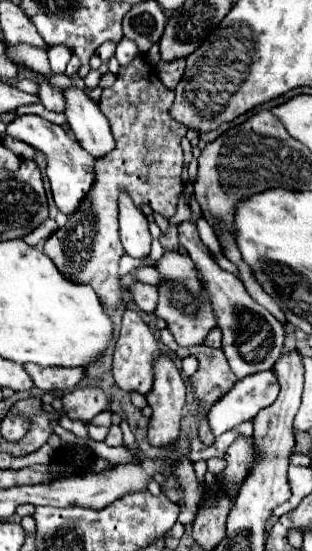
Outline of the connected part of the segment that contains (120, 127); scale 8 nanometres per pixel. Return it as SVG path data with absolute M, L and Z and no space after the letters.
M138 55L128 67L120 67L116 83L102 91L100 97L100 109L110 121L112 135L116 139L114 151L98 157L94 161L96 165L96 177L88 191L88 195L80 201L78 209L70 215L66 225L50 235L50 239L44 243L44 253L54 261L54 265L60 269L60 273L80 285L90 285L104 307L118 309L122 305L122 295L126 293L126 287L120 283L120 257L124 255L124 249L120 247L118 231L116 231L116 215L118 215L118 195L120 191L128 193L138 209L150 207L154 213L160 215L174 215L176 213L176 201L182 193L182 147L180 139L186 135L188 127L178 123L170 117L170 107L174 101L174 91L168 91L164 83L160 83L156 69L144 61L142 55Z

